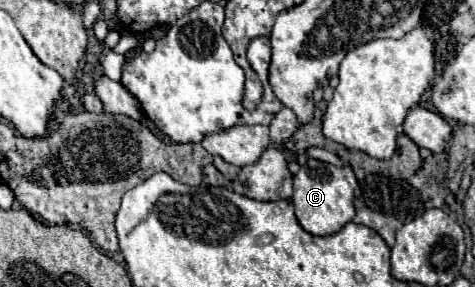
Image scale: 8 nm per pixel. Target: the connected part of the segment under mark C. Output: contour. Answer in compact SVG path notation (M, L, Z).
M309 158L307 164L301 166L301 170L293 178L291 200L293 200L295 216L299 224L315 236L327 236L327 234L339 232L347 222L353 220L356 214L354 192L358 184L350 166L333 166L333 164Z

